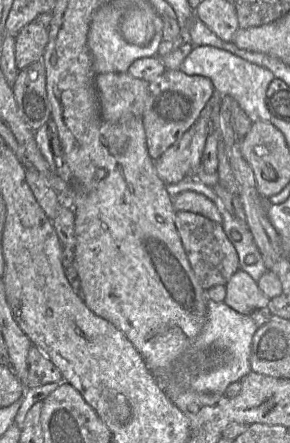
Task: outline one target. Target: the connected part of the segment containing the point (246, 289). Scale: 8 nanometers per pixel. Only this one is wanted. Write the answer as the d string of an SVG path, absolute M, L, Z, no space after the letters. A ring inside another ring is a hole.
M242 270L233 274L225 288L223 303L242 315L251 315L259 309L267 308L270 301L259 289L257 282Z

